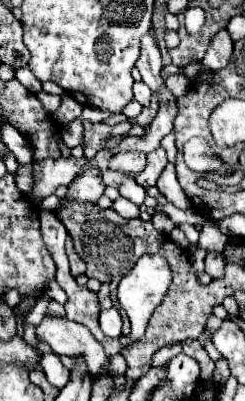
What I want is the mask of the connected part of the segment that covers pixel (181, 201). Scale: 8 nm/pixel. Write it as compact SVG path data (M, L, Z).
M167 164L165 166L165 170L163 170L163 174L159 176L159 180L157 180L157 188L161 190L161 194L171 202L171 204L175 204L177 208L189 208L191 206L191 202L189 202L189 198L185 196L185 192L179 188L179 182L177 182L177 178L175 178L175 166L173 164Z

